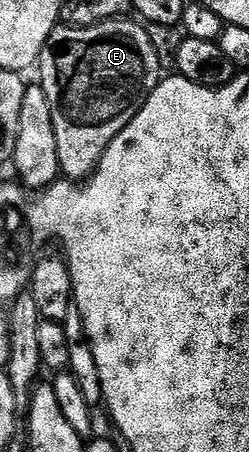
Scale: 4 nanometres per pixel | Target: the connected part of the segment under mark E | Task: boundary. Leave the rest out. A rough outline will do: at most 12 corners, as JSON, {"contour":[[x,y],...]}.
{"contour":[[131,16],[60,24],[37,63],[64,179],[165,77]]}

